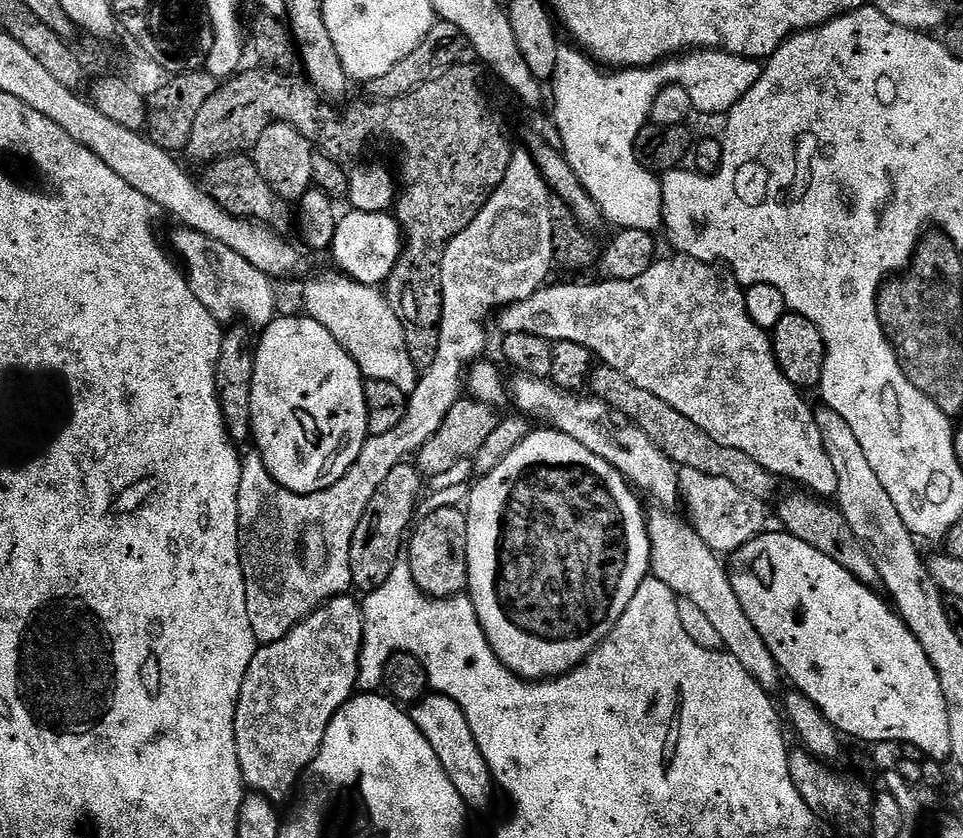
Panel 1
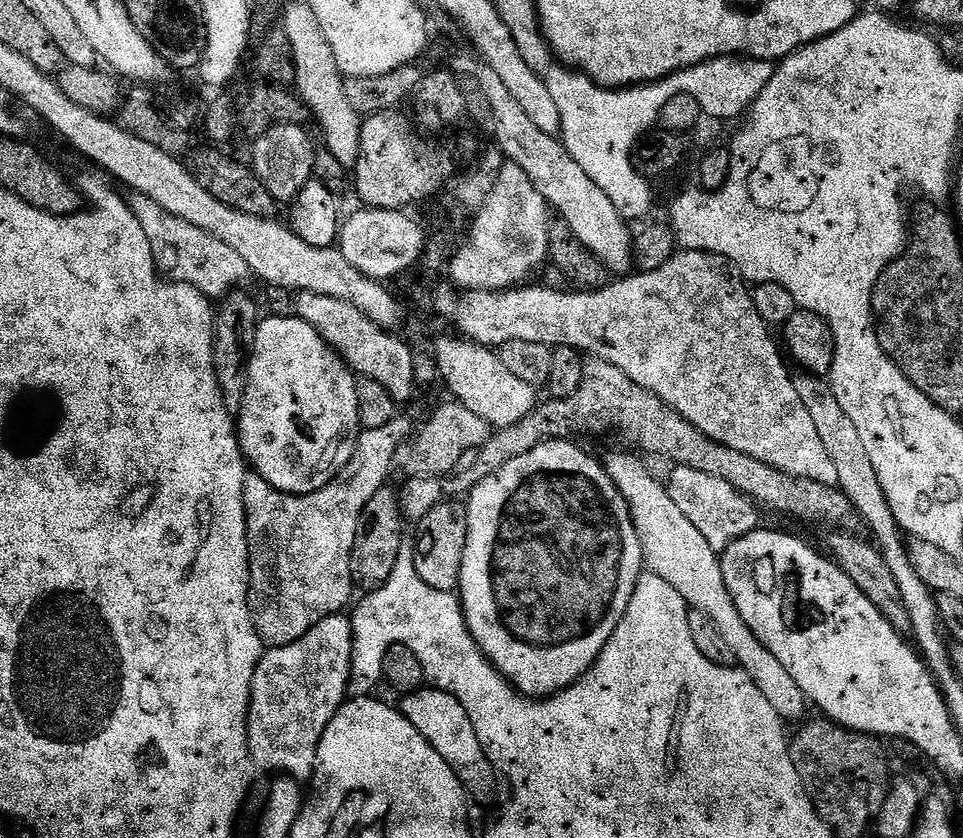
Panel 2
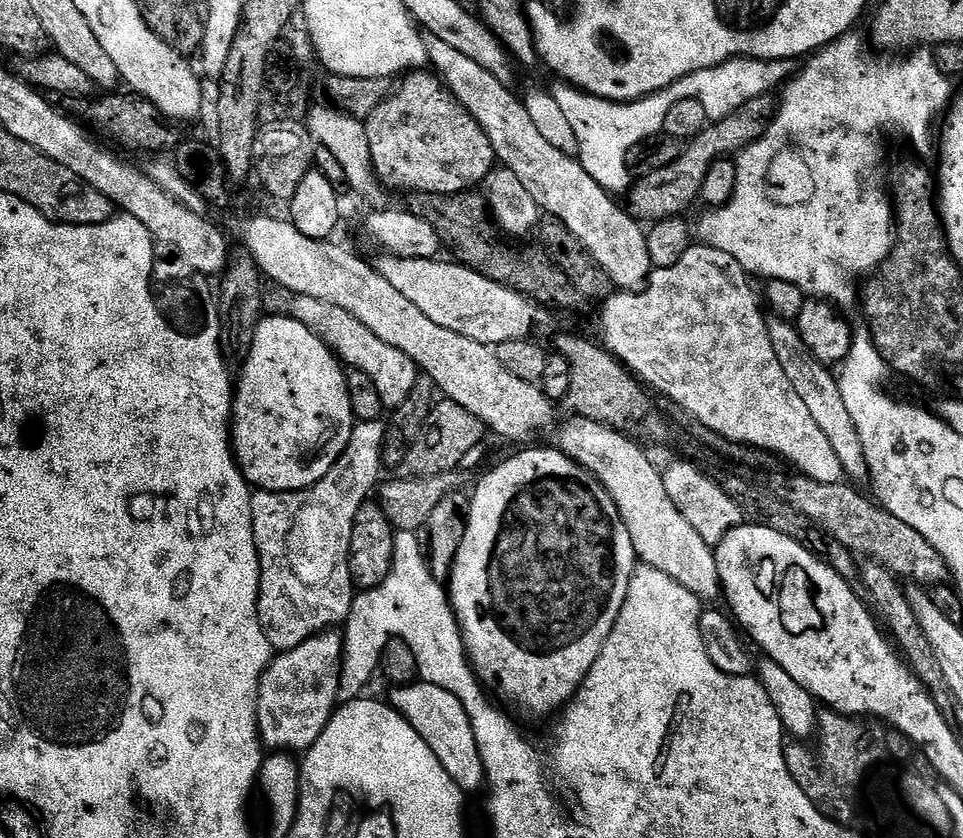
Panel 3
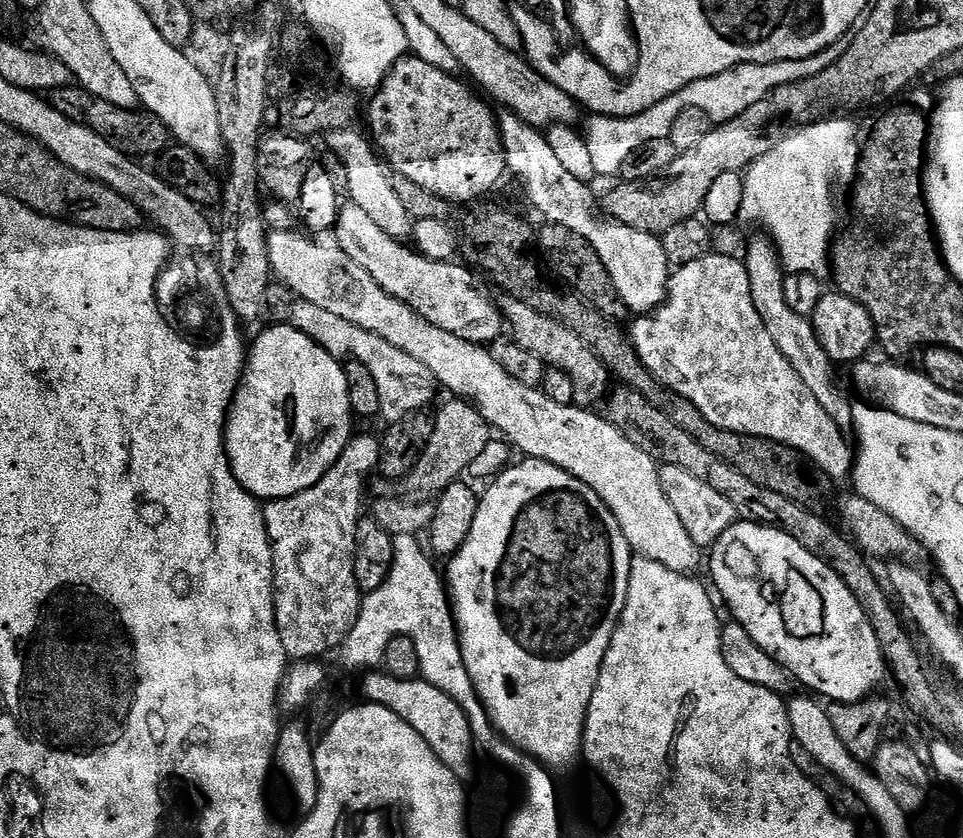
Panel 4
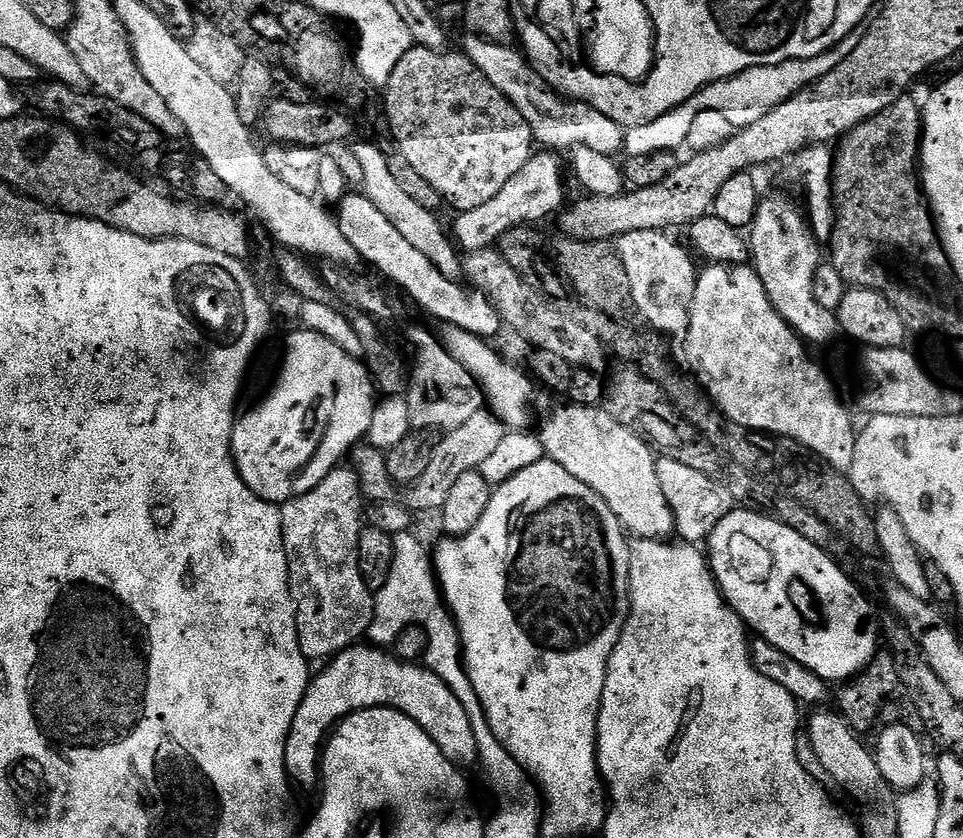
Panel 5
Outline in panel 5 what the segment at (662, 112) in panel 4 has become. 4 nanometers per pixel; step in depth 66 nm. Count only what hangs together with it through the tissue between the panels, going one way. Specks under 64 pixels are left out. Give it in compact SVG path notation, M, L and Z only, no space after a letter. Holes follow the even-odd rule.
M854 31L846 38L839 40L833 48L814 58L787 60L778 66L751 68L742 74L730 77L728 80L720 80L717 84L707 84L701 92L691 96L682 106L662 114L662 118L650 122L646 126L631 129L624 137L624 148L627 155L641 156L651 152L676 152L680 150L680 147L683 149L688 142L690 125L693 124L694 118L698 118L698 114L702 110L718 110L718 114L726 114L726 118L730 118L733 129L736 130L758 122L758 118L766 118L766 114L770 114L770 110L774 110L774 106L782 106L782 102L786 102L806 86L810 86L826 74L830 74L830 70L834 70L834 66L838 66L838 62L842 62L842 58L849 56L854 50L854 46L858 46L860 38L861 33Z

